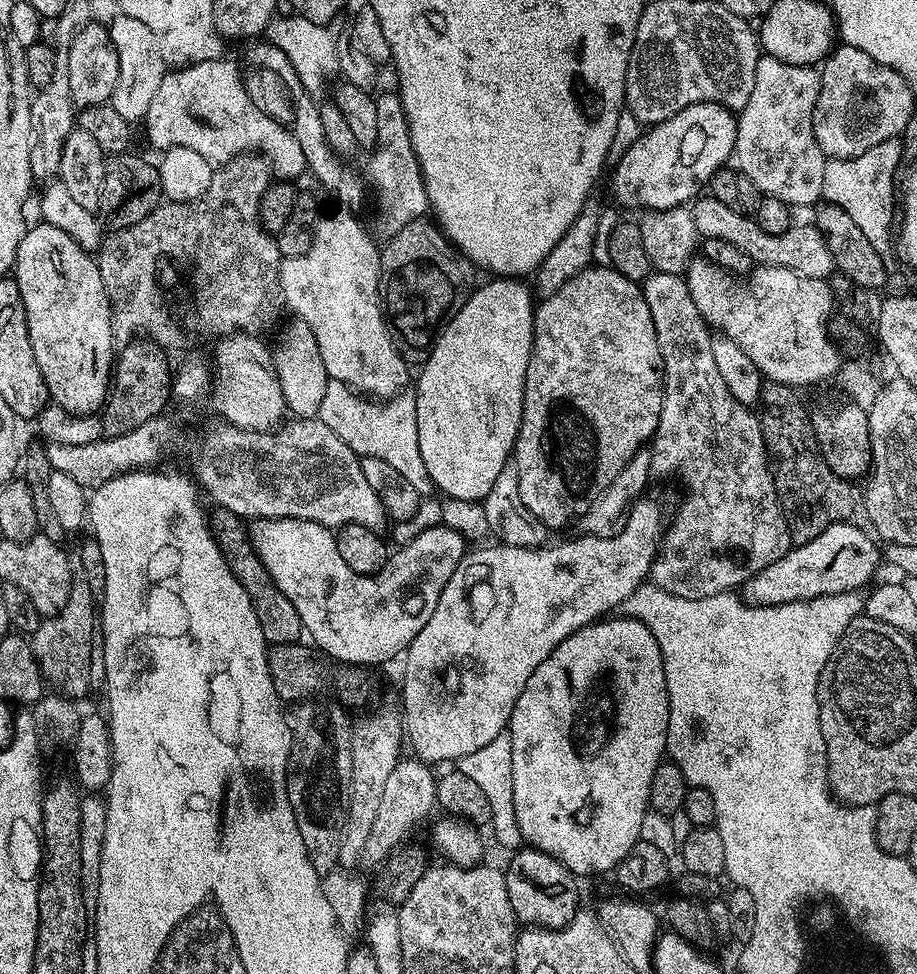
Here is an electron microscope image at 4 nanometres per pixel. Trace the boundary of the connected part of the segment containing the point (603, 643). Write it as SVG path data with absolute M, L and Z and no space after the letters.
M616 614L611 618L601 618L584 628L579 628L574 634L570 634L570 638L566 638L558 645L555 650L542 662L542 666L538 666L538 670L534 670L534 674L530 674L530 682L526 682L526 690L522 690L522 694L518 694L518 702L514 702L514 710L512 716L508 720L506 735L510 738L510 746L512 747L512 773L514 774L514 808L518 814L518 824L520 826L521 837L531 847L538 849L539 852L550 854L554 859L561 860L568 869L577 877L592 876L595 872L611 873L616 865L622 862L622 858L626 858L626 854L630 854L630 850L640 840L640 831L642 830L642 818L650 811L650 782L654 782L654 770L658 770L658 766L662 763L666 756L668 747L668 723L670 722L670 710L668 709L668 690L666 688L666 670L662 662L662 654L658 642L654 638L654 634L650 632L648 627L640 620L633 620L631 616Z

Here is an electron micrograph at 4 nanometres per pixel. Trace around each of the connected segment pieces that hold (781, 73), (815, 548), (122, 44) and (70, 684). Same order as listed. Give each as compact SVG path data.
M761 55L754 74L754 90L750 102L739 109L736 121L736 150L734 164L739 175L748 180L753 189L764 196L778 198L784 204L815 205L824 194L824 166L826 157L814 136L814 106L820 93L820 74L815 67L806 64L783 64L778 58Z
M856 522L832 524L810 542L796 544L778 562L751 576L742 585L743 599L749 604L774 606L863 589L863 584L873 583L872 575L882 564L881 549L876 549L877 541L869 536Z
M123 14L117 17L117 20L110 24L110 31L112 45L118 54L120 73L118 86L110 103L114 110L118 110L118 114L122 114L122 118L126 118L129 122L140 122L150 110L150 102L153 101L154 94L158 93L158 86L161 85L166 73L166 65L160 57L154 34L150 34L144 23L138 22L138 18L130 18Z
M78 576L73 579L70 598L66 606L52 617L41 619L38 630L31 633L30 643L32 653L40 666L40 673L49 685L56 685L62 689L63 695L68 698L84 696L90 691L88 675L91 662L89 656L90 638L96 627L96 600L87 577Z

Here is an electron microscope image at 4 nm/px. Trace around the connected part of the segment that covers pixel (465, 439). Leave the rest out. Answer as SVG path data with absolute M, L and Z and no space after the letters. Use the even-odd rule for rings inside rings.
M492 278L489 284L477 287L468 296L468 301L454 314L454 318L440 332L434 350L430 350L428 359L423 361L420 377L416 380L414 391L416 393L416 409L418 410L418 450L422 450L422 462L426 462L426 474L432 480L435 491L445 492L445 497L453 500L483 501L486 494L490 494L490 486L498 480L504 467L510 462L513 455L518 430L522 422L522 406L524 405L524 379L526 366L532 357L532 343L534 342L534 318L536 317L536 304L532 300L532 292L524 285L520 278Z

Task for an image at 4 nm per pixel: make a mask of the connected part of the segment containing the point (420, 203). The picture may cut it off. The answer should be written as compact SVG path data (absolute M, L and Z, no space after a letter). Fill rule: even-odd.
M395 91L384 92L375 97L378 118L376 119L376 149L371 153L368 160L368 176L366 180L369 185L376 187L380 195L380 208L384 212L396 212L396 228L406 226L412 220L419 220L429 211L428 195L424 189L424 175L420 169L418 158L414 154L414 146L410 142L406 114L402 110L402 102Z

